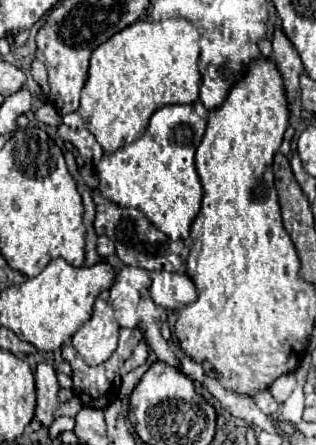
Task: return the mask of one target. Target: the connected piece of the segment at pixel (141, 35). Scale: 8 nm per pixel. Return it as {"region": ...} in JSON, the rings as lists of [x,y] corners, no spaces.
{"region":[[[184,18],[170,20],[138,20],[136,24],[114,34],[110,40],[100,44],[90,58],[88,80],[80,92],[80,108],[86,128],[94,134],[96,142],[106,154],[116,152],[120,146],[138,140],[144,134],[144,128],[150,122],[150,116],[168,104],[194,104],[198,100],[200,72],[198,72],[198,30]]]}

